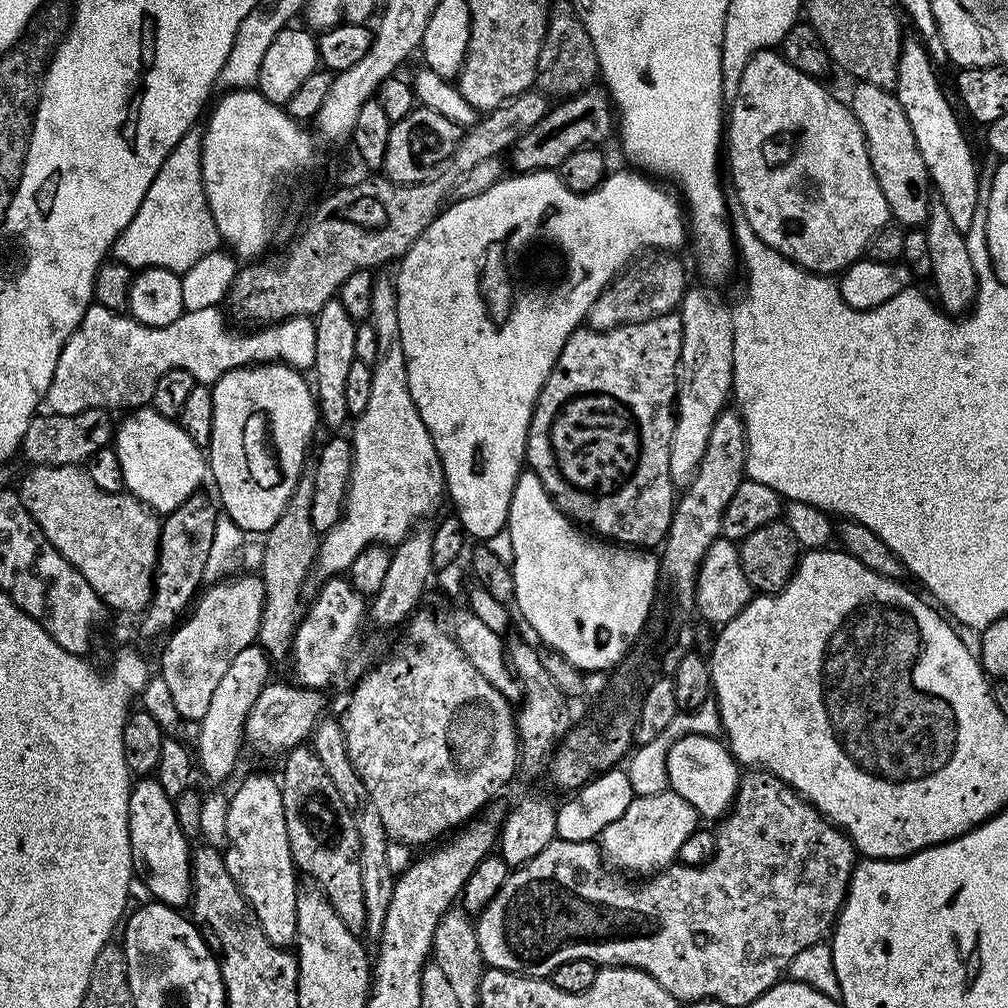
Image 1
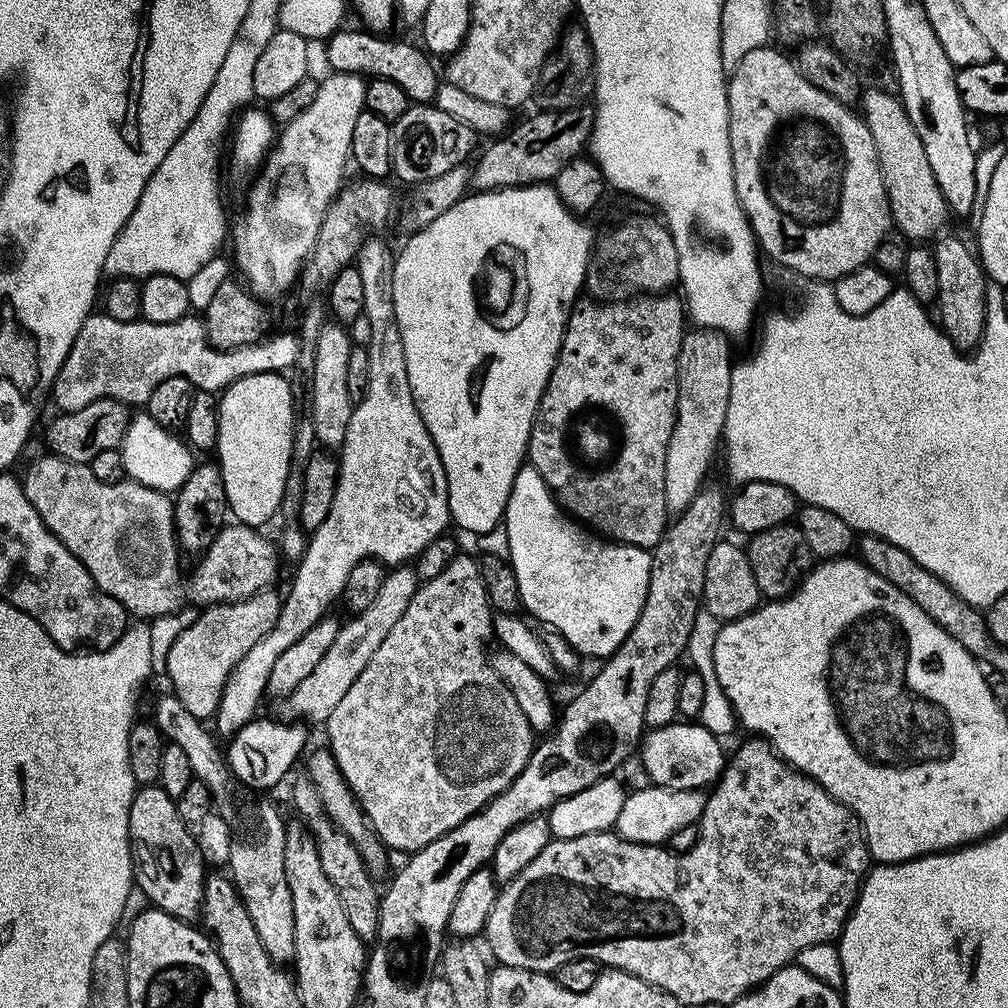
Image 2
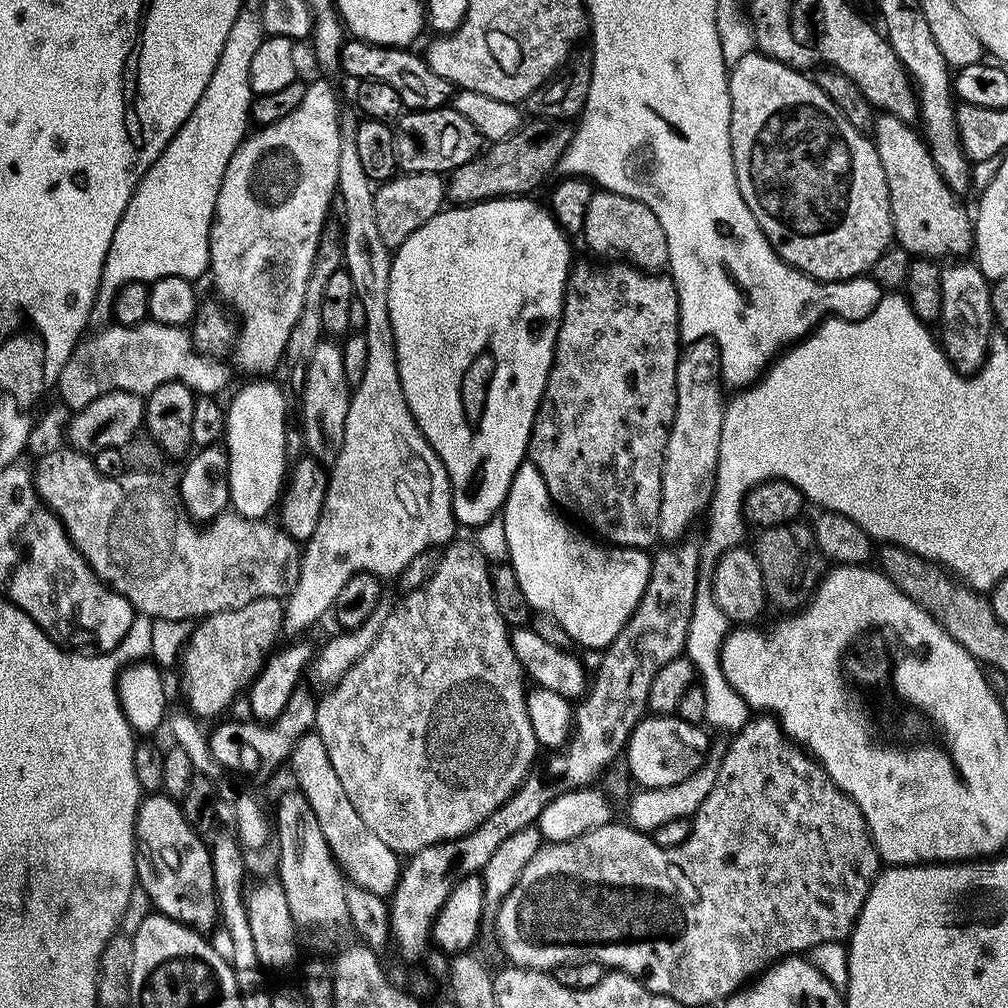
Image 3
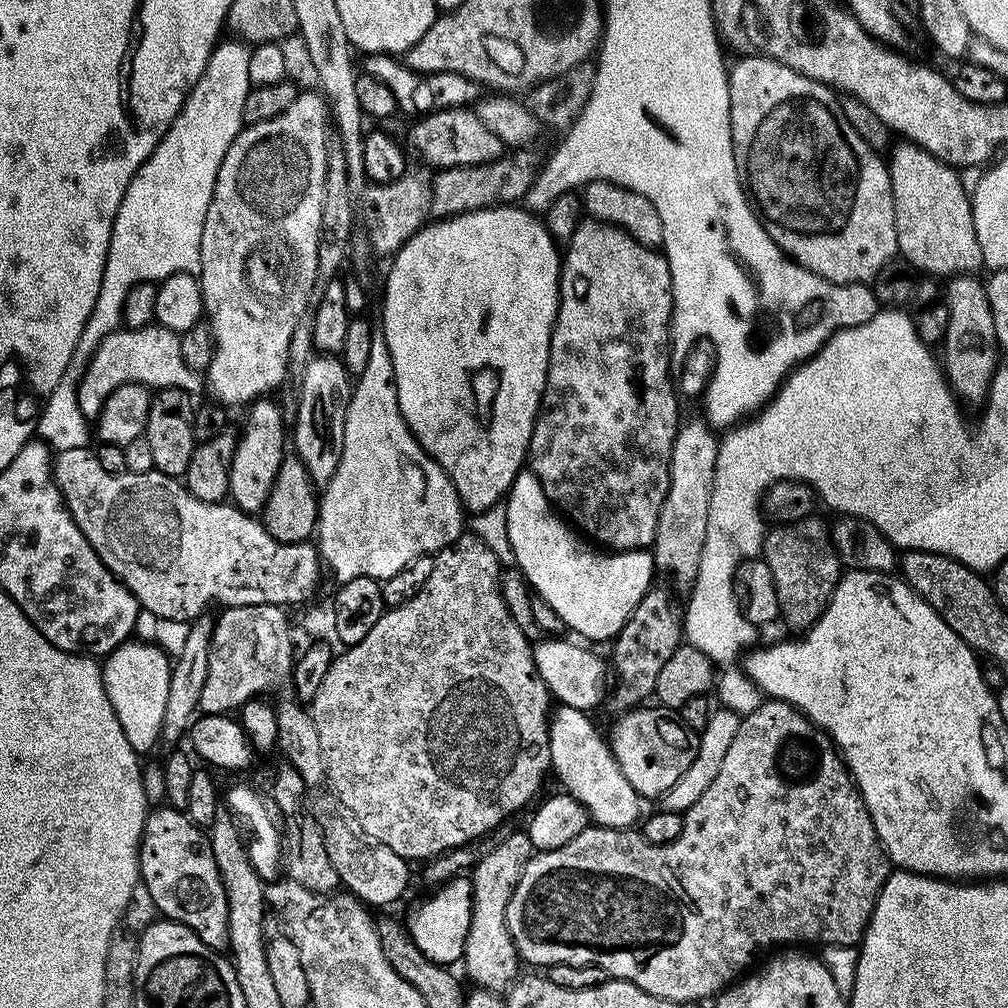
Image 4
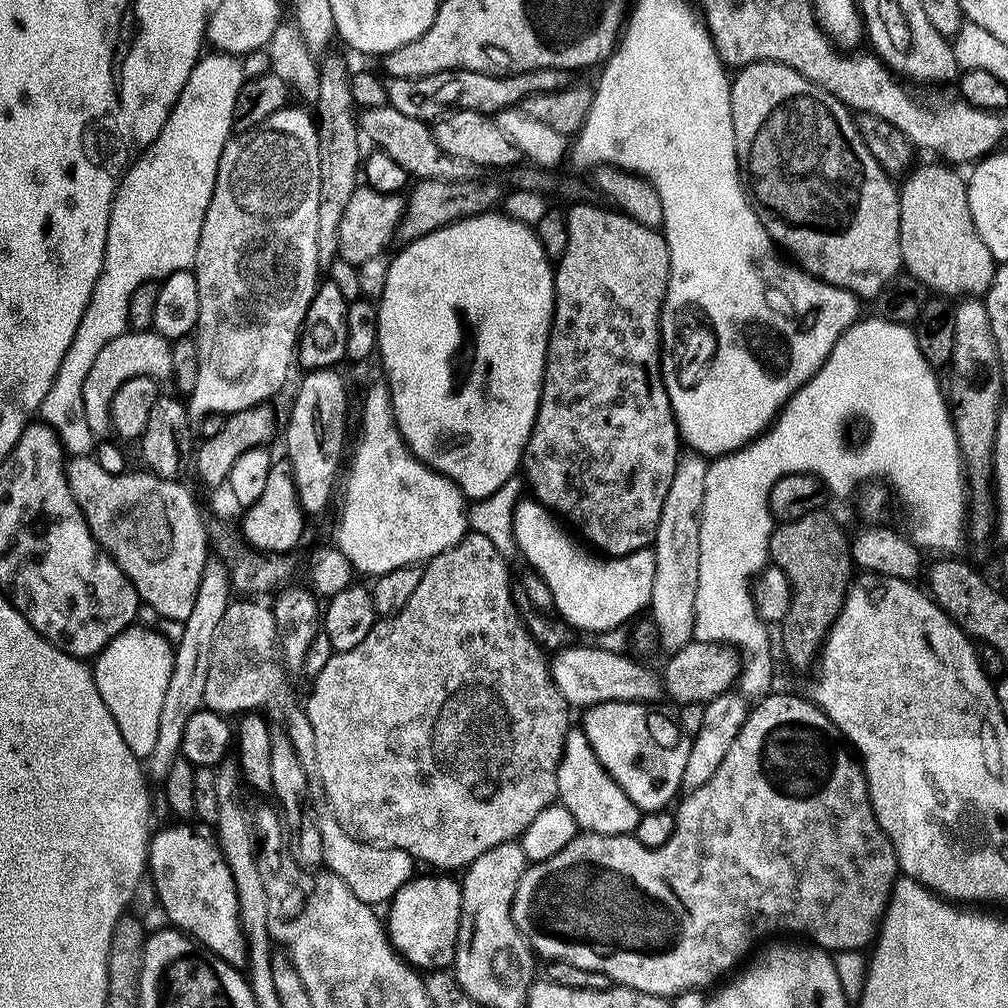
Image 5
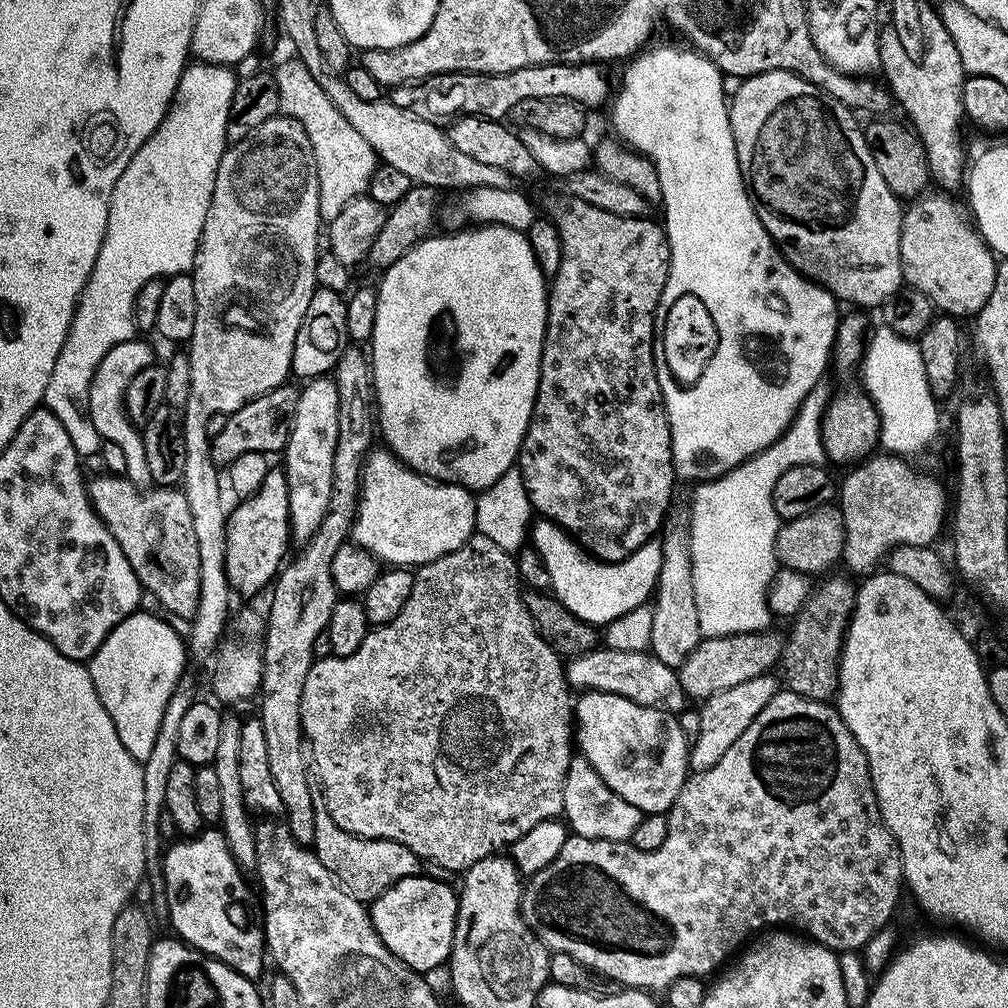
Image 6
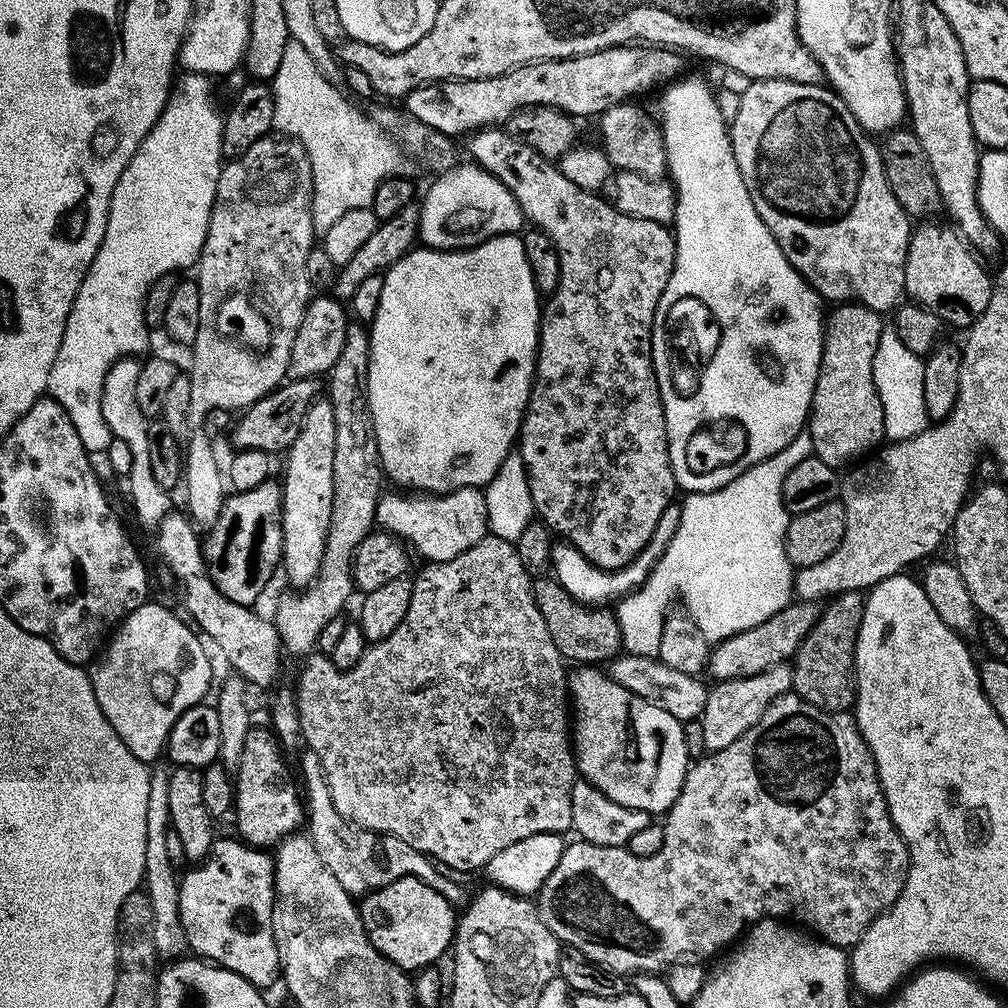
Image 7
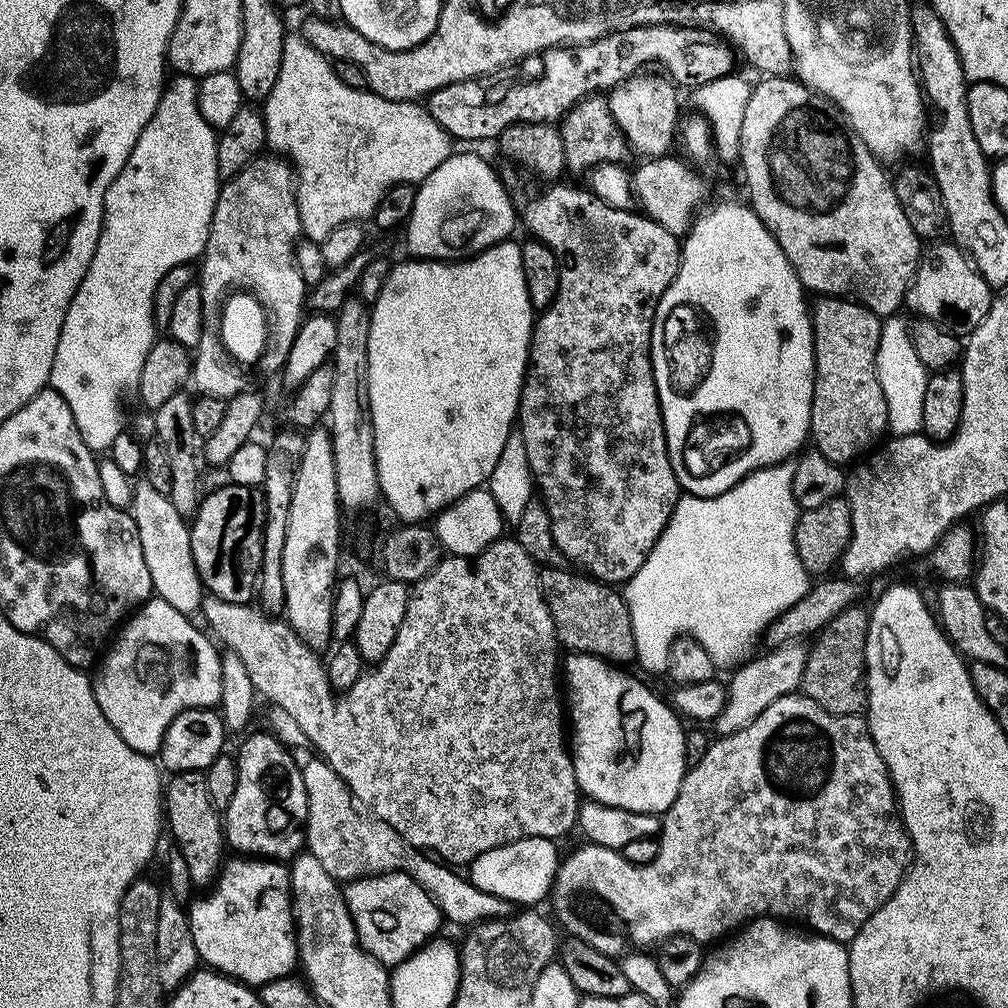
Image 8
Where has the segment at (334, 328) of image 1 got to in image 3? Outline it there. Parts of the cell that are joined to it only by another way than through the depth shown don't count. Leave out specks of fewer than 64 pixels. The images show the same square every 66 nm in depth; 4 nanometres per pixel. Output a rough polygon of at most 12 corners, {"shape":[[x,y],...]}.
{"shape":[[321,338],[305,378],[307,455],[330,466],[342,450],[353,389],[342,347]]}

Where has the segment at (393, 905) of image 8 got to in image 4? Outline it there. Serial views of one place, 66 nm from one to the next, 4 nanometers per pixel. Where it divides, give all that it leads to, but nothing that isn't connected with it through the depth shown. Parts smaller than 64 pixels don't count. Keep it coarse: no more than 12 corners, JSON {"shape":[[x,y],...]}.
{"shape":[[453,876],[406,919],[435,964],[456,966],[472,917],[472,881]]}

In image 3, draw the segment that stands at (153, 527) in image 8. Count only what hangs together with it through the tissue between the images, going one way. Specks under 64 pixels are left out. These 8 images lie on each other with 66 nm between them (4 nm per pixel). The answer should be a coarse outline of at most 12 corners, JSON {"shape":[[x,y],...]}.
{"shape":[[113,323],[85,335],[58,381],[79,410],[135,380],[228,384],[187,327]]}

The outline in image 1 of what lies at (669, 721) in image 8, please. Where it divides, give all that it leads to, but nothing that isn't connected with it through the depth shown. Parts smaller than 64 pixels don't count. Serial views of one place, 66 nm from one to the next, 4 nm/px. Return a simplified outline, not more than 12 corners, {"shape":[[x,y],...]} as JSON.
{"shape":[[678,737],[662,757],[669,789],[719,821],[742,775],[727,743]]}

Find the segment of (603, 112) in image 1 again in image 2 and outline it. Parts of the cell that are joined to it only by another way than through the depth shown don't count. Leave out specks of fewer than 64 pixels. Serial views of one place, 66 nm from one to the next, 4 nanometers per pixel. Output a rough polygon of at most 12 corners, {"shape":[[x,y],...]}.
{"shape":[[591,103],[533,111],[471,165],[476,192],[555,181],[585,151]]}

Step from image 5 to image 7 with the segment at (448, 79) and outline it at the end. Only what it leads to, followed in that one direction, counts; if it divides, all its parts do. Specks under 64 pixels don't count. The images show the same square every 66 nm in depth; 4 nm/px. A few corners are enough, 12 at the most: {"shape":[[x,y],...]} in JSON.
{"shape":[[619,44],[490,78],[402,108],[449,138],[530,106],[599,117],[681,75],[679,51]]}

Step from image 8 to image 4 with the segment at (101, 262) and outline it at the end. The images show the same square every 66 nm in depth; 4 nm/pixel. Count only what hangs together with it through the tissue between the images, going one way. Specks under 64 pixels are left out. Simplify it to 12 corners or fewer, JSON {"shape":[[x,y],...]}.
{"shape":[[221,39],[114,218],[102,286],[36,418],[89,447],[88,359],[138,282],[200,271],[252,48]]}

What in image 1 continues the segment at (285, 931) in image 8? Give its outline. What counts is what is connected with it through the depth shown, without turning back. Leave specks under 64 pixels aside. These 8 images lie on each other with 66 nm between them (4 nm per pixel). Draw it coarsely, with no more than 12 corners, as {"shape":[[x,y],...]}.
{"shape":[[155,778],[133,783],[135,875],[153,901],[192,898],[189,837]]}

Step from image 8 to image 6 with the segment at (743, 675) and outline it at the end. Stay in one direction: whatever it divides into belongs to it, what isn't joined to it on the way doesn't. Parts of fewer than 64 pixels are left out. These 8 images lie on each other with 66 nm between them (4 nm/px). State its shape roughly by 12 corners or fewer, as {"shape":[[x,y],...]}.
{"shape":[[765,674],[699,705],[688,767],[714,766],[778,690]]}

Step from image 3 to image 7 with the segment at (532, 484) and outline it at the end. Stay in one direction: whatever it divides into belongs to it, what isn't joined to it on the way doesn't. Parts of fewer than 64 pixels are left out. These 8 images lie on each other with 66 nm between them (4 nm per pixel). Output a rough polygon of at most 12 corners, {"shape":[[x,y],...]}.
{"shape":[[666,506],[647,546],[607,572],[563,542],[554,579],[583,604],[604,606],[636,591],[663,558],[681,518]]}

